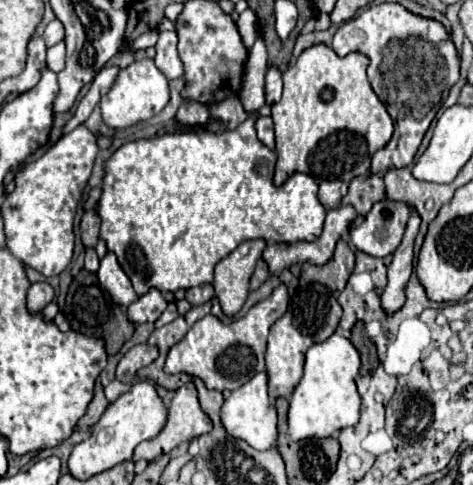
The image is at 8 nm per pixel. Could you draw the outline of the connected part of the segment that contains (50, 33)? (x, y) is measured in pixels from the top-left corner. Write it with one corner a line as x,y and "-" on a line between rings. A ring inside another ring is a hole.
54,19
52,23
48,23
48,27
46,27
42,39
44,39
46,47
54,47
56,43
64,41
64,27
62,27
62,23
60,23
58,19

